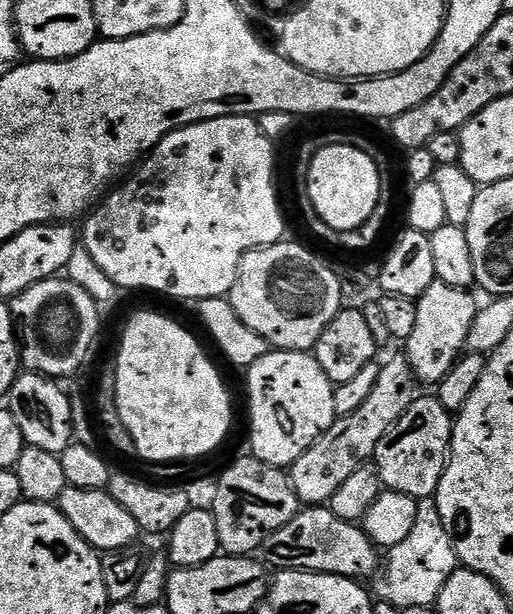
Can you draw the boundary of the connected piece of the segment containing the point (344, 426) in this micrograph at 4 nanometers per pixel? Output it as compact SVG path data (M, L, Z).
M398 354L390 361L385 361L376 378L376 386L368 394L364 406L360 406L360 410L352 410L352 414L337 417L332 427L313 446L304 450L304 454L300 454L296 462L290 464L290 485L292 490L296 490L299 505L329 505L332 494L336 494L340 485L360 465L373 461L376 446L380 446L380 438L384 438L384 434L388 434L388 430L392 430L392 426L396 426L396 422L404 418L404 410L412 406L419 392L420 382L405 355Z

